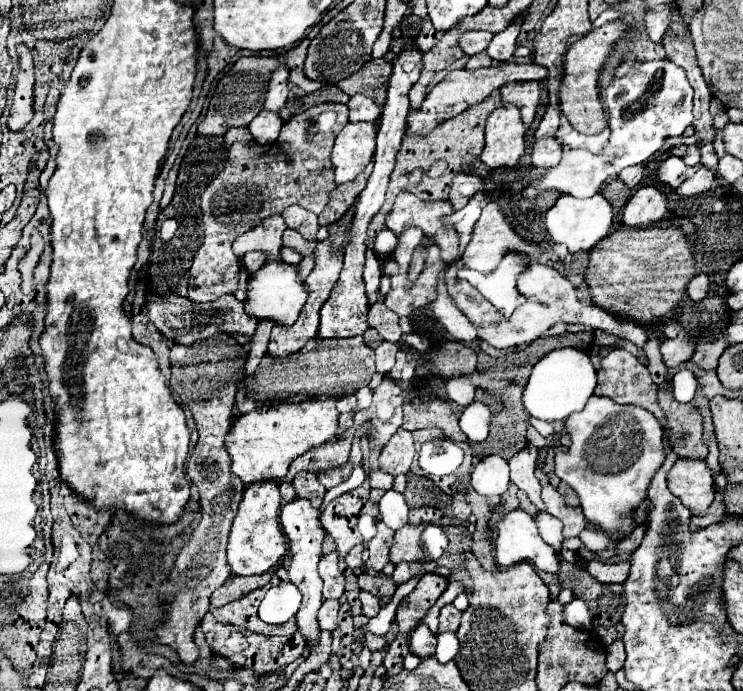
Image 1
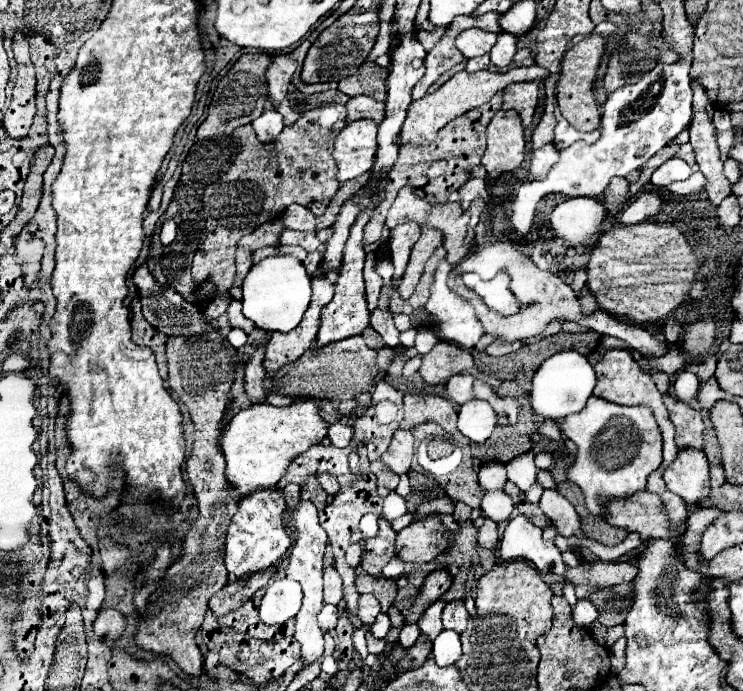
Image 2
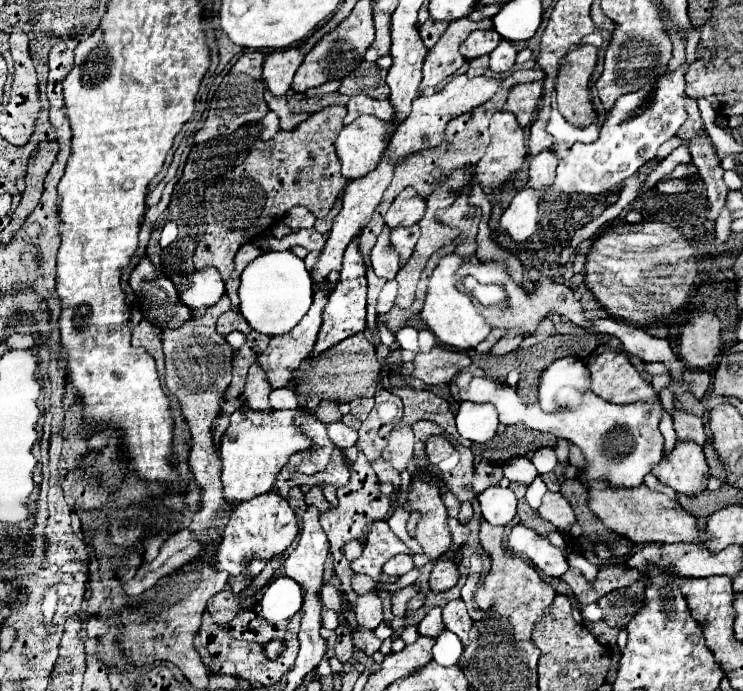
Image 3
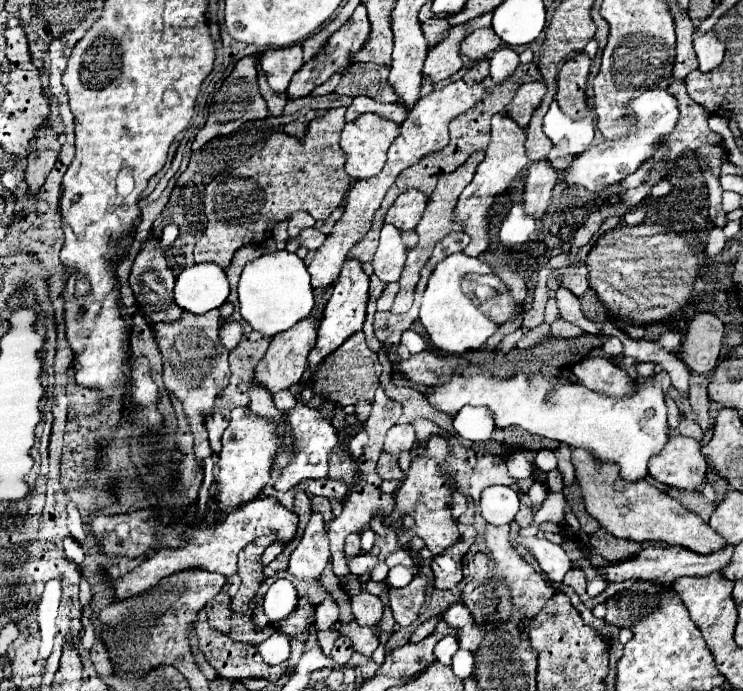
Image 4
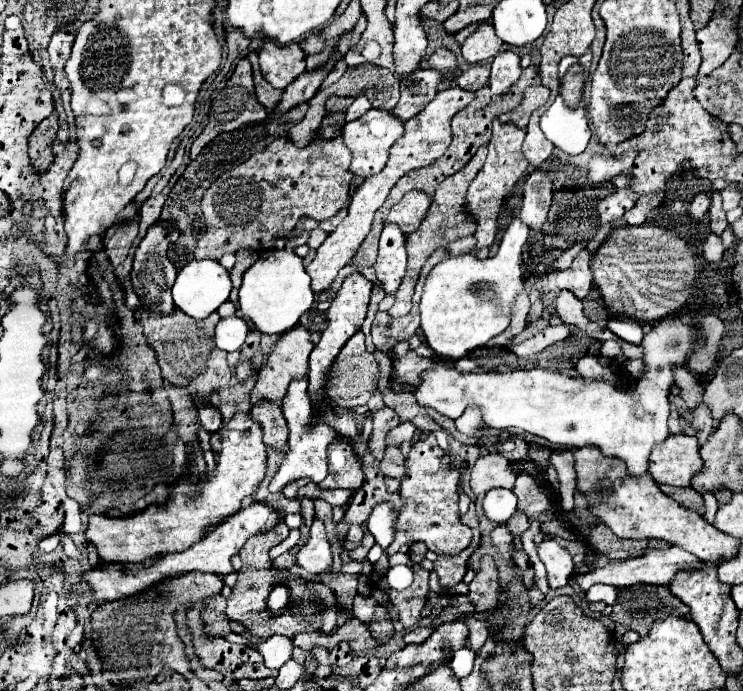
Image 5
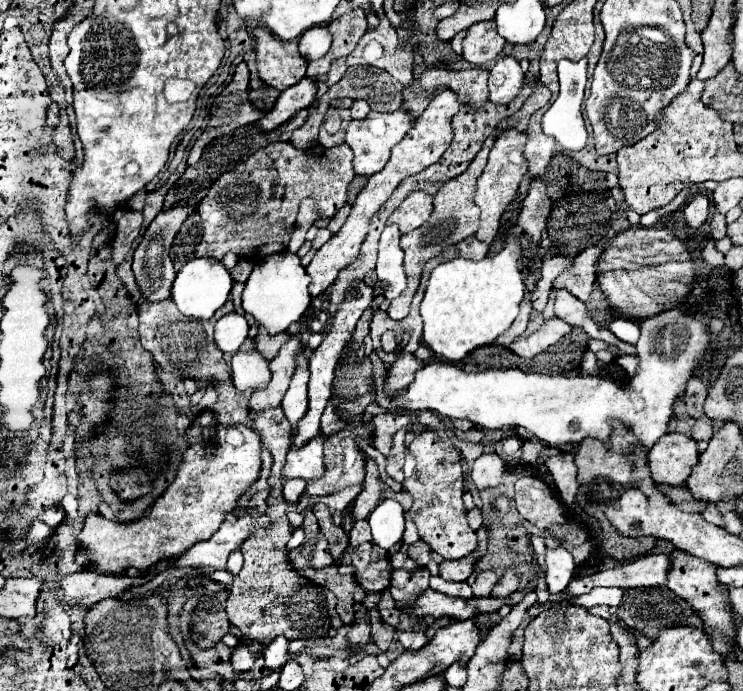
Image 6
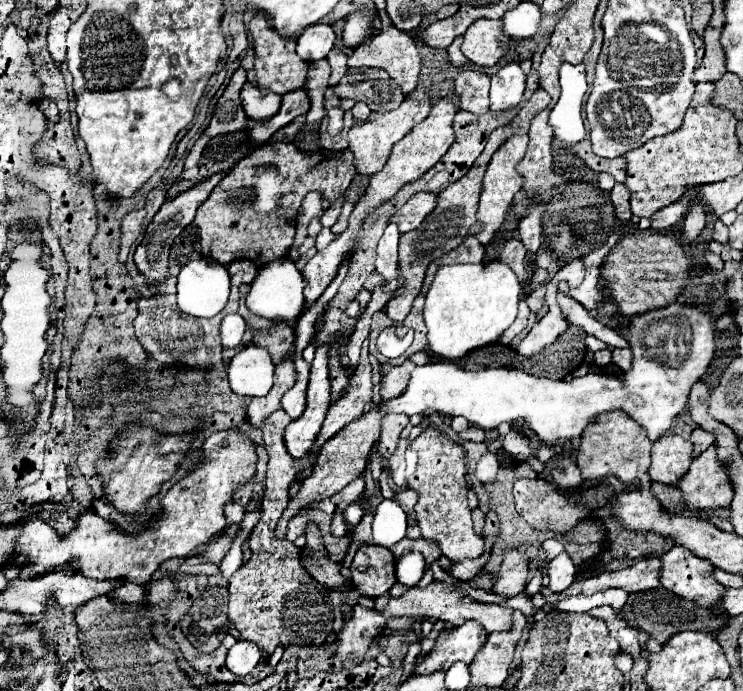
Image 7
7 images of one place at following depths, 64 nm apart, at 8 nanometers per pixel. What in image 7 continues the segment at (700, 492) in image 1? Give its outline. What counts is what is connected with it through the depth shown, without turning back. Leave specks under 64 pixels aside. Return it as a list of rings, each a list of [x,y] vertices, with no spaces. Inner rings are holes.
[[[678,434],[662,436],[652,444],[652,466],[648,474],[652,474],[654,482],[678,484],[694,460],[692,450],[694,444]]]

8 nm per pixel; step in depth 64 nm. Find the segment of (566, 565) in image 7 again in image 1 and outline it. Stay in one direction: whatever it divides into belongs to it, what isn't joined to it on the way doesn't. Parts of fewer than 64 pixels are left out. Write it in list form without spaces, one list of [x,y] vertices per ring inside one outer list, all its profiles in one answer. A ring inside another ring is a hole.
[[[502,508],[500,510],[500,520],[494,526],[496,532],[496,540],[494,540],[494,550],[496,550],[496,562],[500,566],[512,566],[516,562],[530,562],[534,568],[542,570],[542,572],[558,572],[558,560],[556,560],[556,550],[552,546],[548,546],[540,534],[538,528],[532,520],[530,514],[526,514],[520,508],[508,510]]]

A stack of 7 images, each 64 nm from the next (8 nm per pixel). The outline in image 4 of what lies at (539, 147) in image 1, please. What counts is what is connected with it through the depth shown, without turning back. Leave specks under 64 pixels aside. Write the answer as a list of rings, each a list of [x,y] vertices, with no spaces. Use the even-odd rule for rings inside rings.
[[[546,158],[530,164],[528,176],[524,180],[524,200],[528,214],[540,218],[546,212],[556,180],[558,170],[552,168],[552,164]]]

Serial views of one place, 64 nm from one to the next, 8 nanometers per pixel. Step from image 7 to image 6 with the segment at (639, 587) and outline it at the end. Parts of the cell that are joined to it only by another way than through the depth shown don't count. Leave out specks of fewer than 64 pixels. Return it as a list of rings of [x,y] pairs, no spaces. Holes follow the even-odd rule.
[[[672,550],[668,554],[646,554],[632,562],[614,566],[610,570],[602,570],[590,576],[574,578],[566,592],[572,596],[580,596],[590,592],[596,586],[618,586],[618,588],[640,588],[640,586],[666,586],[668,570],[680,550]]]

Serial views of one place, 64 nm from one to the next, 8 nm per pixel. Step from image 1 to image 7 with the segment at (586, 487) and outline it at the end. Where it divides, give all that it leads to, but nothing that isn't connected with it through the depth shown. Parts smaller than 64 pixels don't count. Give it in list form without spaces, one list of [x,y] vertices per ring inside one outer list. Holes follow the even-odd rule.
[[[680,302],[646,312],[630,320],[632,336],[628,344],[634,352],[632,370],[622,376],[588,372],[582,378],[552,380],[526,374],[522,370],[486,368],[470,372],[454,362],[430,362],[416,366],[404,394],[380,408],[382,414],[402,412],[406,416],[434,410],[444,416],[464,416],[472,426],[494,430],[502,422],[524,422],[538,438],[556,446],[562,440],[582,436],[586,426],[602,412],[622,410],[638,422],[650,442],[658,440],[672,424],[674,416],[688,404],[688,392],[706,372],[716,344],[712,318]]]

